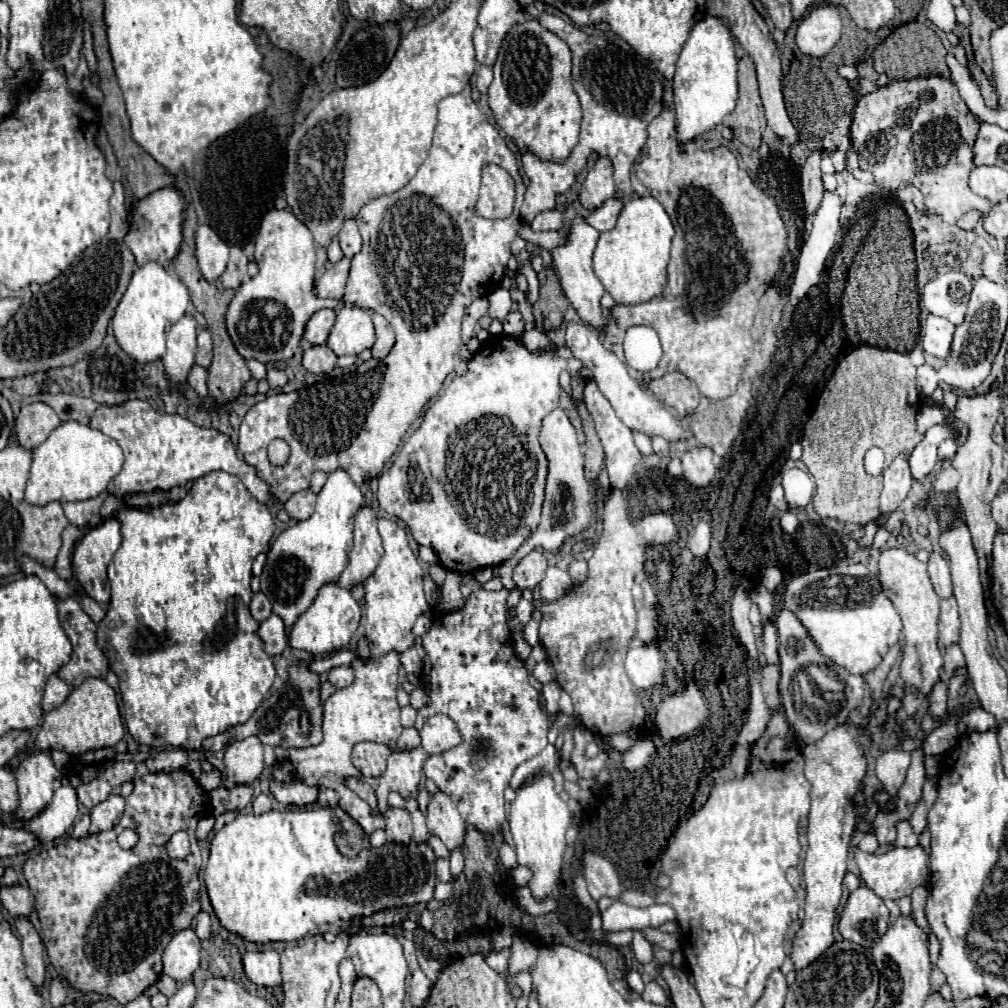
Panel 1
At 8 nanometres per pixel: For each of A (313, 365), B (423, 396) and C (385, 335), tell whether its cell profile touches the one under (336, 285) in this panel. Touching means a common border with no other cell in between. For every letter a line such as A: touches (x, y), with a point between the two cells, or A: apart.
A: apart
B: touches (347, 280)
C: apart

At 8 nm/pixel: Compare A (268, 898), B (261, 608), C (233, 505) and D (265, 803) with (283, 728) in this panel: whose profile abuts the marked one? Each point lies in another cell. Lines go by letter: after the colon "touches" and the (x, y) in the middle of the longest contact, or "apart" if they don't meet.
A: apart
B: apart
C: touches (225, 730)
D: apart

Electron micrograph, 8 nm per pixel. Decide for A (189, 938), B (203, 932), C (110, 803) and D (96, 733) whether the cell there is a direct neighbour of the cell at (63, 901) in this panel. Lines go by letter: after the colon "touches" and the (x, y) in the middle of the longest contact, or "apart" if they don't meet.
A: touches (167, 944)
B: touches (195, 919)
C: touches (103, 830)
D: apart

